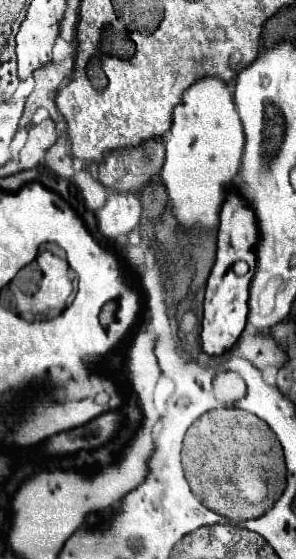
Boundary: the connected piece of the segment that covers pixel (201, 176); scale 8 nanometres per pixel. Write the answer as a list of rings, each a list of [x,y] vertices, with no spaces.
[[[216,76],[196,80],[174,108],[172,128],[164,136],[164,144],[166,160],[160,176],[168,190],[176,220],[184,228],[214,228],[226,190],[240,170],[244,150],[244,132],[232,100],[232,82],[224,82]]]

